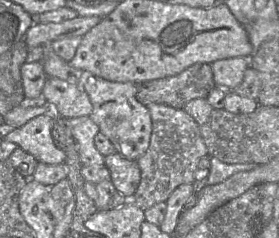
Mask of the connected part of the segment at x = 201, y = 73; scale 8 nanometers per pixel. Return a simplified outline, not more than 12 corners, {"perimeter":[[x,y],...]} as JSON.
{"perimeter":[[211,64],[135,83],[144,105],[183,109],[215,87]]}

